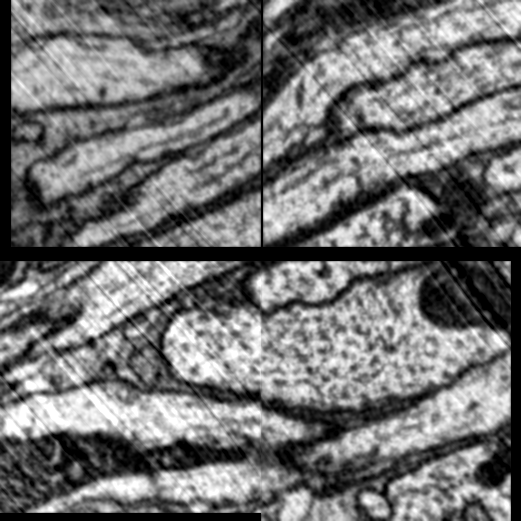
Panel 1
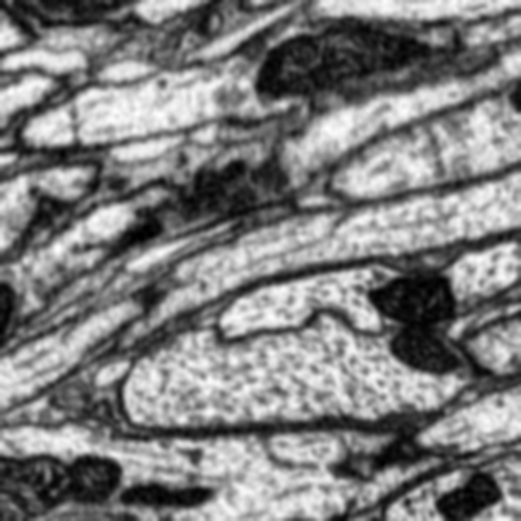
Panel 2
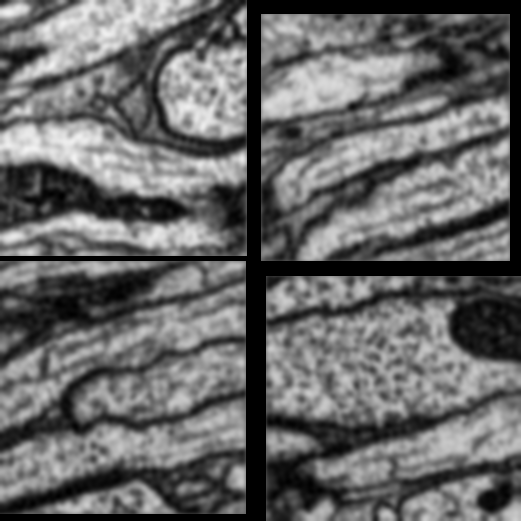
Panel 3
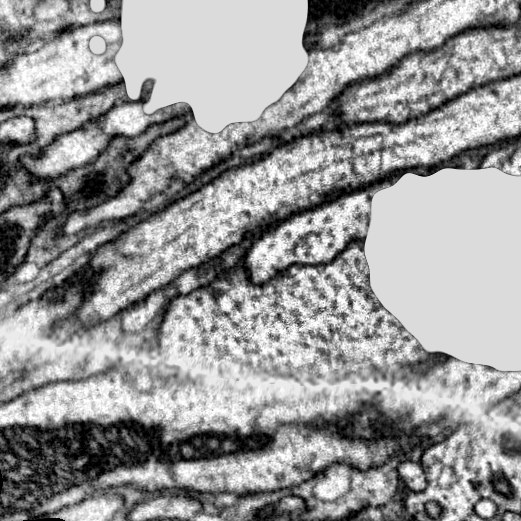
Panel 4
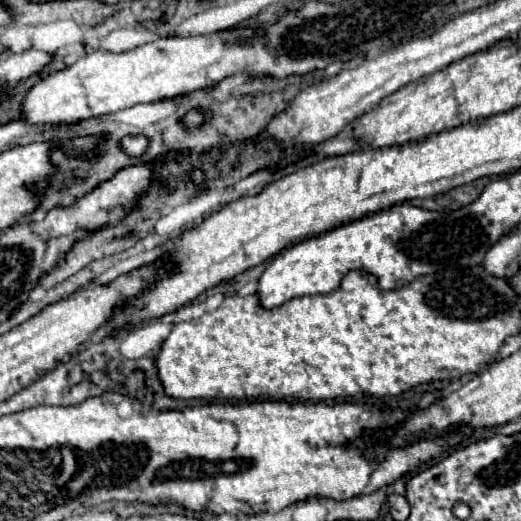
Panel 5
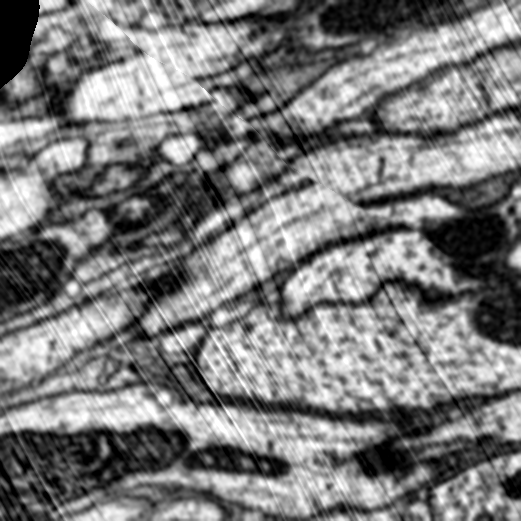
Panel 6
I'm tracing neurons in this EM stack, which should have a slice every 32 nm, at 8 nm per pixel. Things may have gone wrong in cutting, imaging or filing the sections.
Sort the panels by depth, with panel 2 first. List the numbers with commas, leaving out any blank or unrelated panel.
2, 5, 6, 4, 1, 3

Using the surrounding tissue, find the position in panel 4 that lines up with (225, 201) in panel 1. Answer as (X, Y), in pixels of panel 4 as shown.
(212, 179)

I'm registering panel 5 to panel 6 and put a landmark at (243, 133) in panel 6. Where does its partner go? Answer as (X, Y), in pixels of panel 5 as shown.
(193, 133)

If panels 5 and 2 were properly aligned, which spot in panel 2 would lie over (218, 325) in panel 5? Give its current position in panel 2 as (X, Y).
(172, 361)

